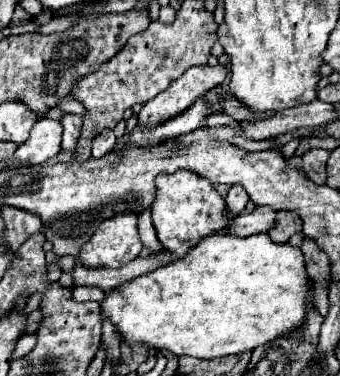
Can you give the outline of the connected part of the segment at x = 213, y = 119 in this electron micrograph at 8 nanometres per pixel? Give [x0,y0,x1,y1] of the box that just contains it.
[203,114,235,128]

